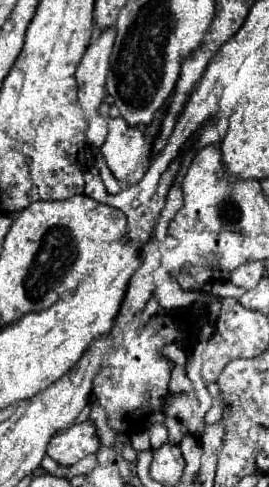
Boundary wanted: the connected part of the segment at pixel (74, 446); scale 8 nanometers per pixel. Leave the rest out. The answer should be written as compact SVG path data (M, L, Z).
M82 422L58 432L48 444L48 456L62 466L70 466L80 462L88 454L96 454L98 448L100 440L94 424Z

